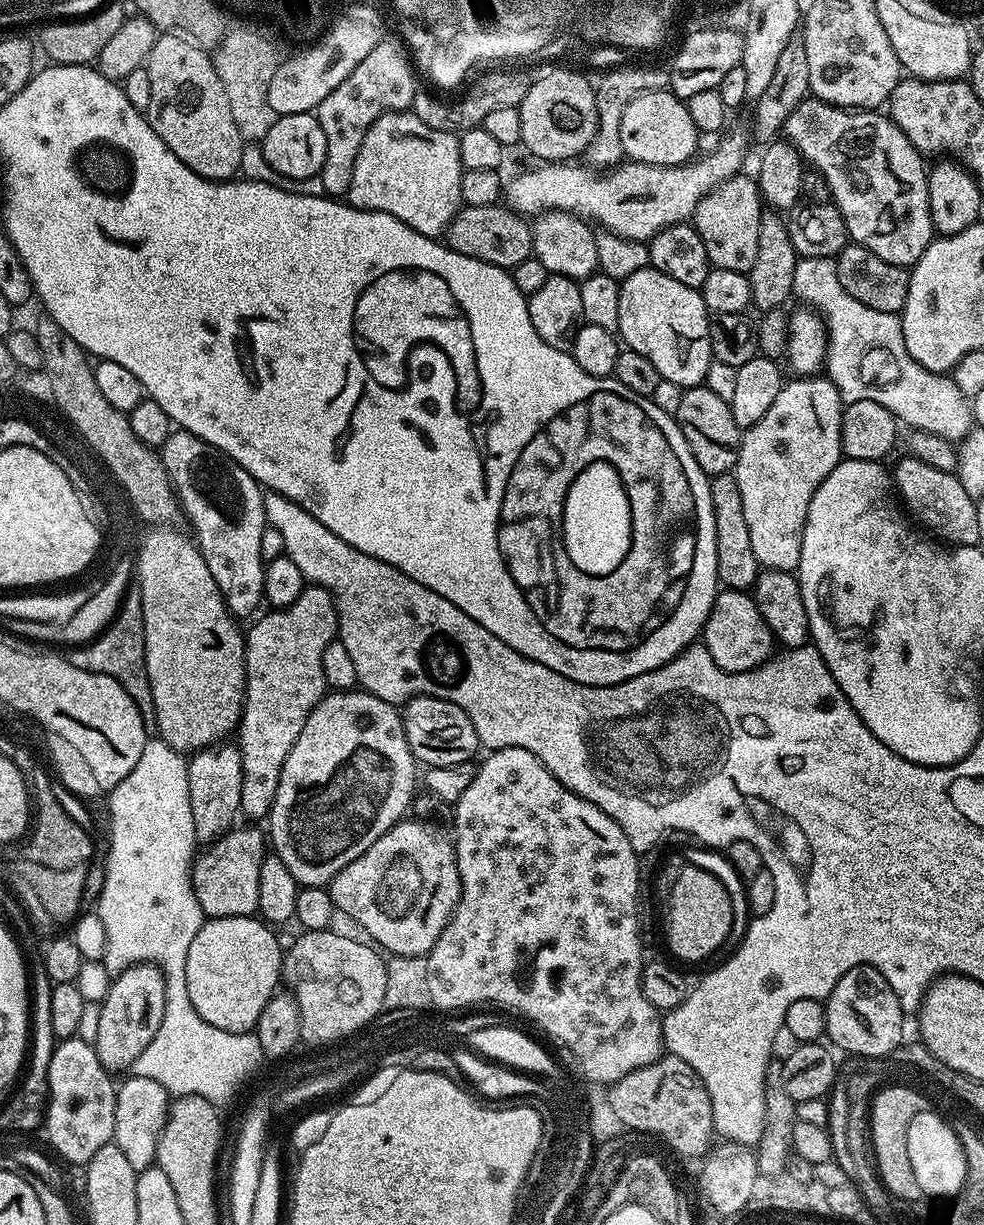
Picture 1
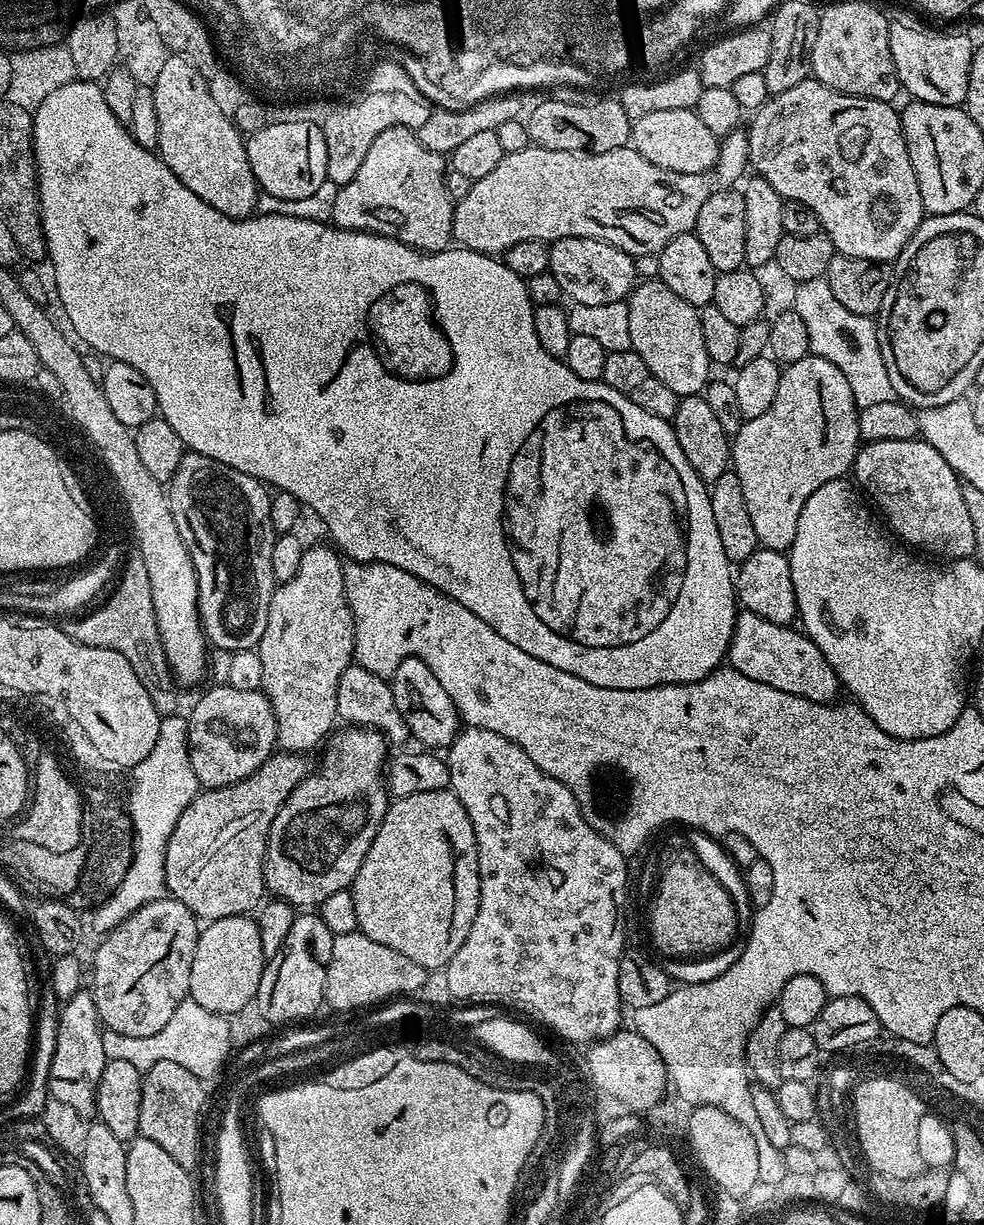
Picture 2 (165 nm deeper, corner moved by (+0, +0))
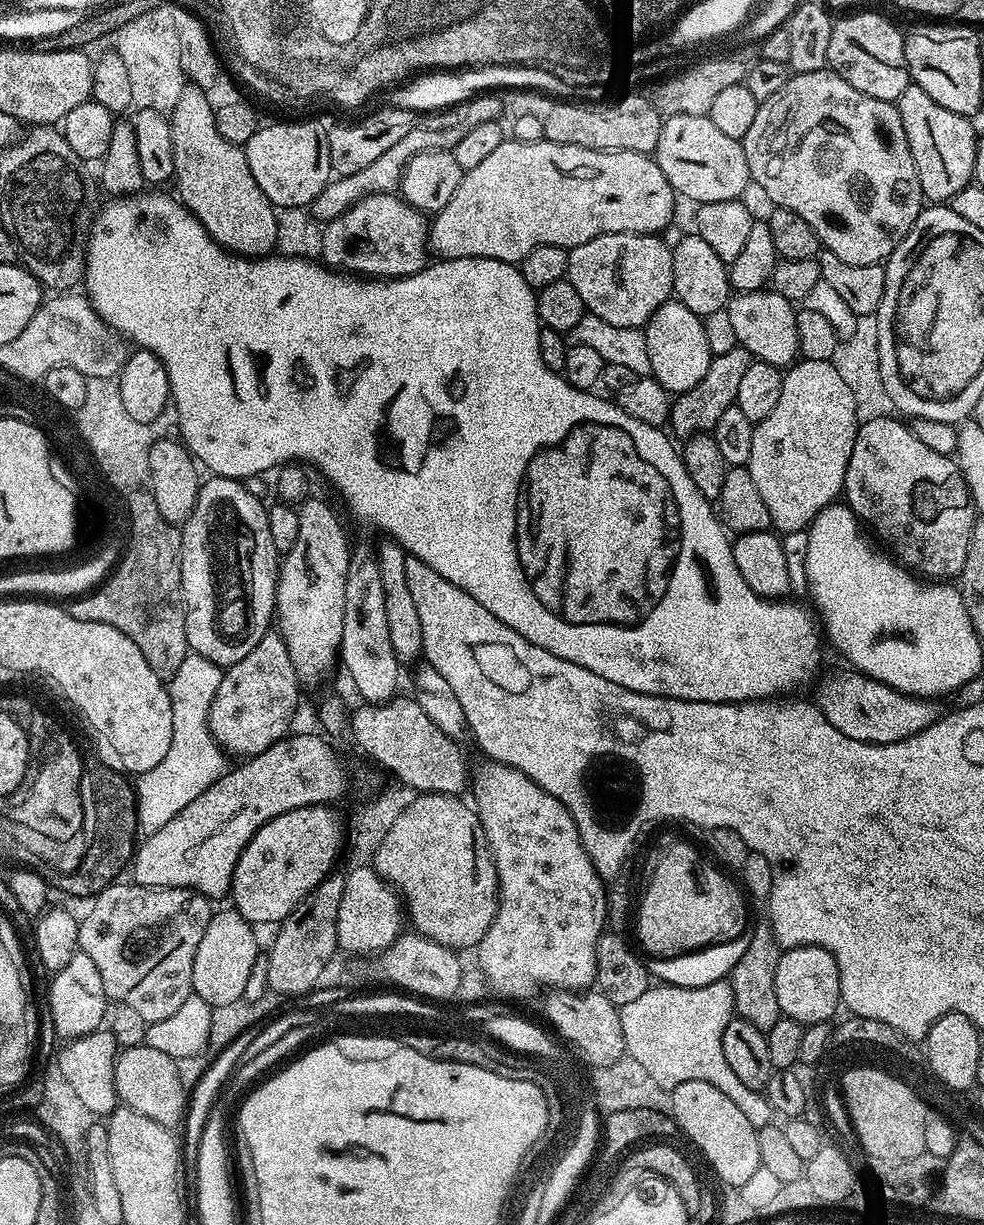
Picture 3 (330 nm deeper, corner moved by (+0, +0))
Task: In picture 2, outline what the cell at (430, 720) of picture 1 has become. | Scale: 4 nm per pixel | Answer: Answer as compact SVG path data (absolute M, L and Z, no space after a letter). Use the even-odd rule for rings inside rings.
M416 656L403 659L398 669L389 679L391 694L394 695L395 708L402 714L409 735L430 750L444 750L452 744L462 721L450 694L442 687L442 682L434 677L430 666Z

